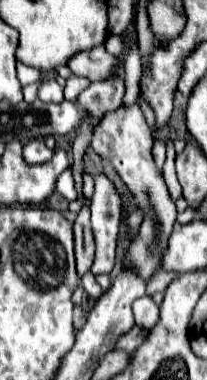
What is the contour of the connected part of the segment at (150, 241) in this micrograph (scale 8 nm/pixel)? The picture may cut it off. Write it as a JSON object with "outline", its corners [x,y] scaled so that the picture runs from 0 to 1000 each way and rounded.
{"outline":[[[667,271],[580,276],[560,292],[502,297],[473,313],[473,329],[454,334],[454,361],[444,361],[444,392],[493,418],[541,424],[551,445],[570,450],[570,461],[647,513],[667,545],[696,550],[696,582],[676,592],[676,613],[618,645],[609,687],[599,687],[599,703],[609,697],[647,703],[676,724],[696,724],[696,734],[725,734],[725,724],[773,708],[773,682],[792,655],[812,650],[812,624],[850,582],[850,539],[831,534],[812,492],[734,418],[734,371],[744,371],[744,355]]]}

